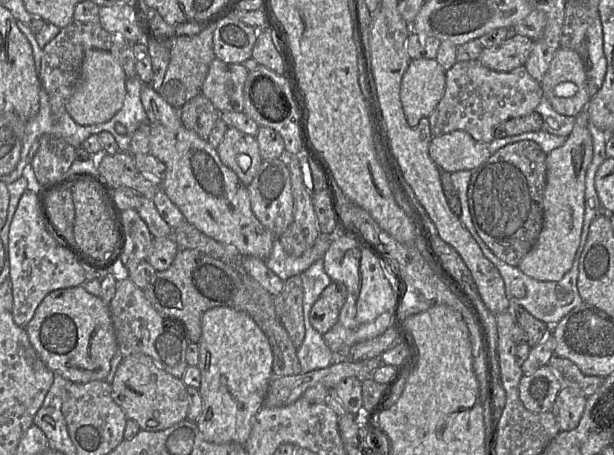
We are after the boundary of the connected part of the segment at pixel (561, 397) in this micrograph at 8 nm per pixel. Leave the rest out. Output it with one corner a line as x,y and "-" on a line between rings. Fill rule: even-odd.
562,387
553,405
554,414
560,431
571,431
575,429
582,418
587,398
578,394
576,390

